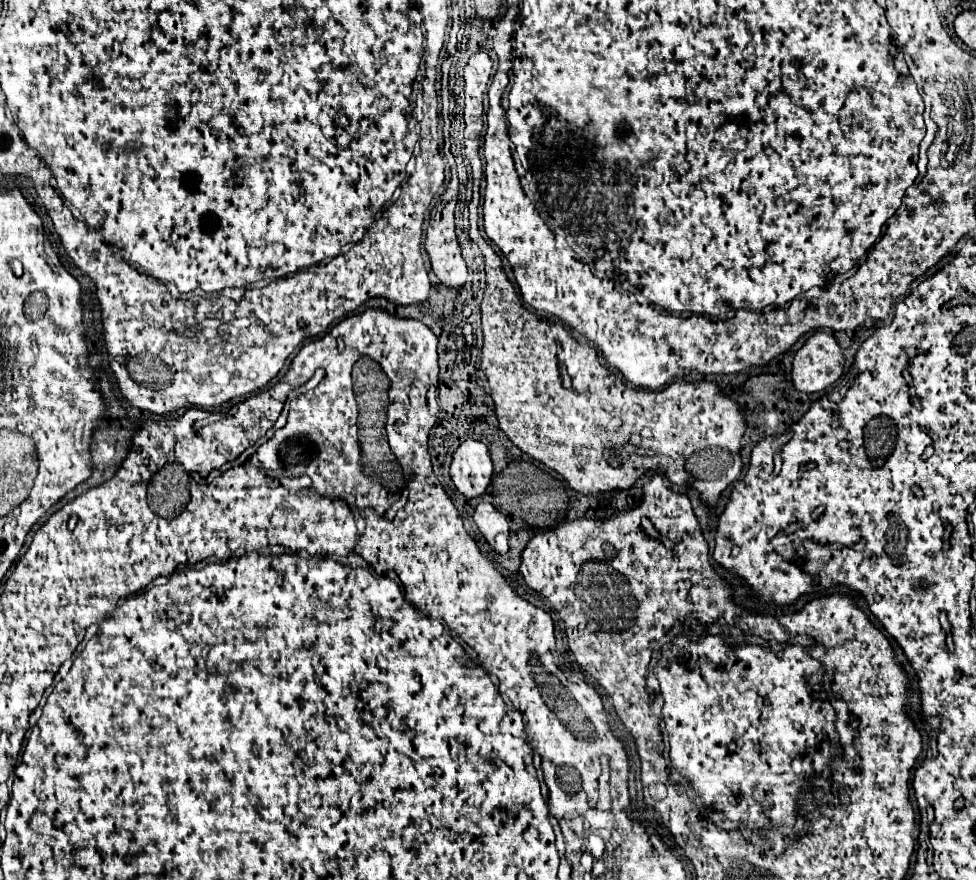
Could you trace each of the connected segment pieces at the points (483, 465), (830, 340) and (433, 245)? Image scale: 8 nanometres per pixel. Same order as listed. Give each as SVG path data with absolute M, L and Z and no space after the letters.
M476 440L460 444L450 464L450 478L456 490L468 500L484 494L492 480L492 460L486 444Z
M816 332L796 352L792 364L794 386L806 394L822 392L842 376L844 364L846 358L836 338L826 332Z
M442 200L440 216L426 228L424 248L432 262L432 272L444 286L462 286L466 282L466 262L454 234L456 200Z

